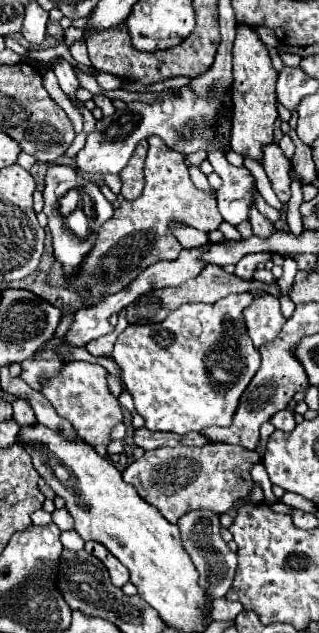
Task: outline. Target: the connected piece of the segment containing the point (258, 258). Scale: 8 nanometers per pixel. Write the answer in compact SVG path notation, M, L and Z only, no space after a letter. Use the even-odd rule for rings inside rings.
M250 253L245 255L237 265L235 265L235 275L239 275L241 279L251 281L253 279L253 271L257 267L257 263L265 263L271 260L270 253Z

